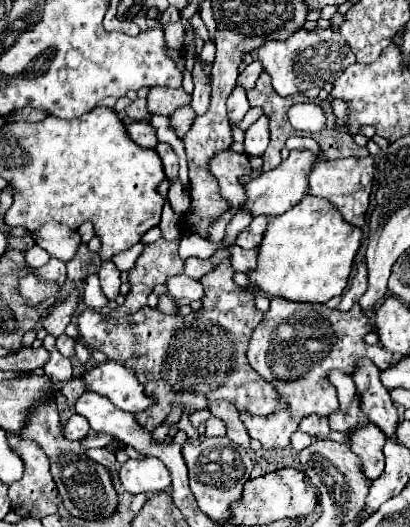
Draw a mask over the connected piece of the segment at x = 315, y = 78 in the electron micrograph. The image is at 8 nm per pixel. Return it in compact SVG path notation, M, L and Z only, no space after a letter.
M299 29L285 41L267 41L261 45L261 49L255 51L255 55L261 61L263 71L271 75L273 89L281 97L333 83L351 63L355 63L355 55L351 53L349 45L345 45L345 39L333 29Z

